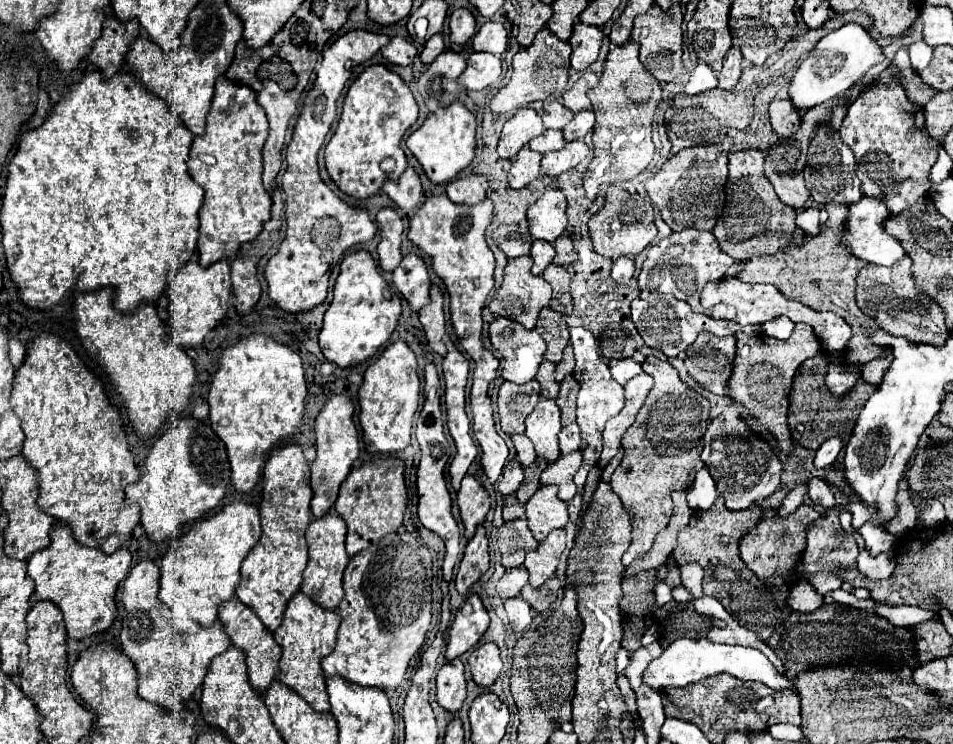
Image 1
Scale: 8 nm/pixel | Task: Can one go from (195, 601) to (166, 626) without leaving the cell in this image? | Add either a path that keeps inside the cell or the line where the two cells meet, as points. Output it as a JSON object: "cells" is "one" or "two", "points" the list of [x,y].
{"cells":"two","points":[[159,590],[159,598],[163,602],[165,602],[165,604],[167,604],[169,608],[171,608]]}

